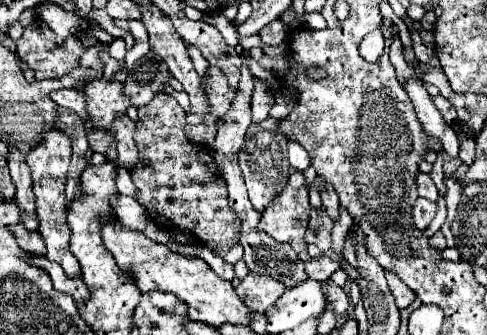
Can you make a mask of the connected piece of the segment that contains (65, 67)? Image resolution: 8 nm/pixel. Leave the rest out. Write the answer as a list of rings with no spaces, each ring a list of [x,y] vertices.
[[[35,18],[25,26],[23,36],[17,40],[19,56],[33,68],[37,80],[61,78],[79,66],[79,56],[85,46],[77,36],[69,36],[61,46],[55,44],[55,32],[47,24]]]

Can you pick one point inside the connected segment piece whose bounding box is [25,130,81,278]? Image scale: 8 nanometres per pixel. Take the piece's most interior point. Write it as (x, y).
(48, 161)

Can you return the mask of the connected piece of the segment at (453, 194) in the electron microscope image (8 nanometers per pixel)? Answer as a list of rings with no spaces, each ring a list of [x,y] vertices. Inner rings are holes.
[[[452,178],[447,179],[447,192],[445,196],[447,220],[451,223],[457,215],[457,208],[461,201],[462,187]]]

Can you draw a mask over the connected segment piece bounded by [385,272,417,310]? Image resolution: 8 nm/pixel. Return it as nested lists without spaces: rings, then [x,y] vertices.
[[[385,272],[385,278],[387,278],[387,284],[389,284],[389,288],[391,288],[393,296],[395,296],[397,308],[399,308],[399,310],[405,310],[405,308],[417,298],[415,292],[413,292],[407,284],[403,284],[393,272]]]

